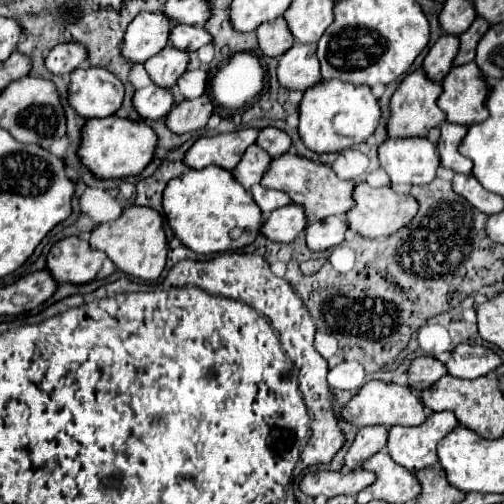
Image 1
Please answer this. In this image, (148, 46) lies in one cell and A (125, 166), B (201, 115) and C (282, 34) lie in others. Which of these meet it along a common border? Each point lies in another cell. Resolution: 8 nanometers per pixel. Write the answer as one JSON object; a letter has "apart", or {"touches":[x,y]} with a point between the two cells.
{"A":"apart","B":"apart","C":"apart"}

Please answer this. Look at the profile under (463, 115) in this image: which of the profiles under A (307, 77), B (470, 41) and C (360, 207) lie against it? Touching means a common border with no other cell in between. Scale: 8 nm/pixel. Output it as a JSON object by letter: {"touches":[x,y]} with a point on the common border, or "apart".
{"A":"apart","B":{"touches":[463,64]},"C":"apart"}

